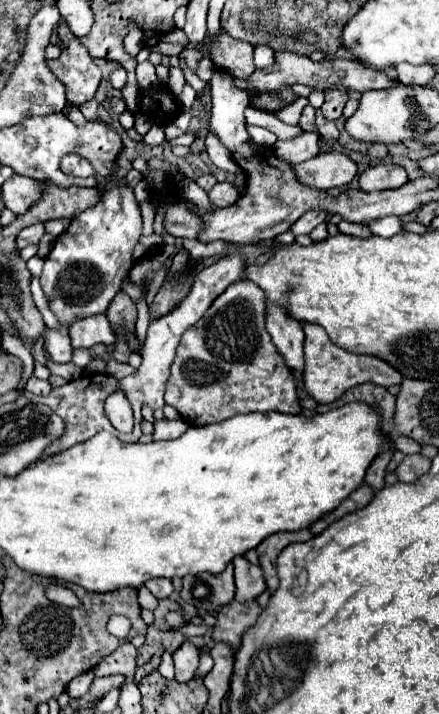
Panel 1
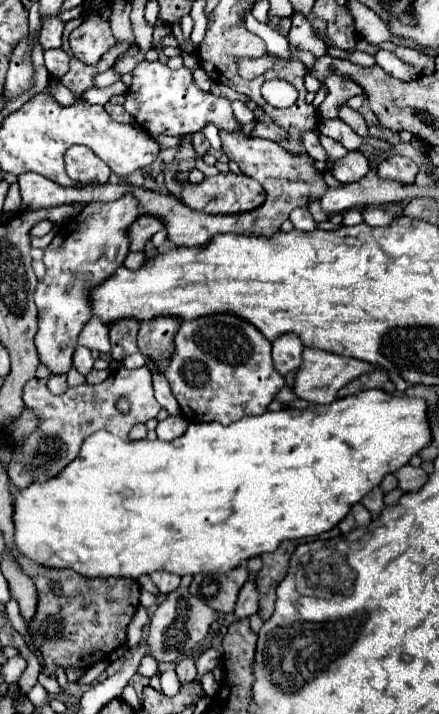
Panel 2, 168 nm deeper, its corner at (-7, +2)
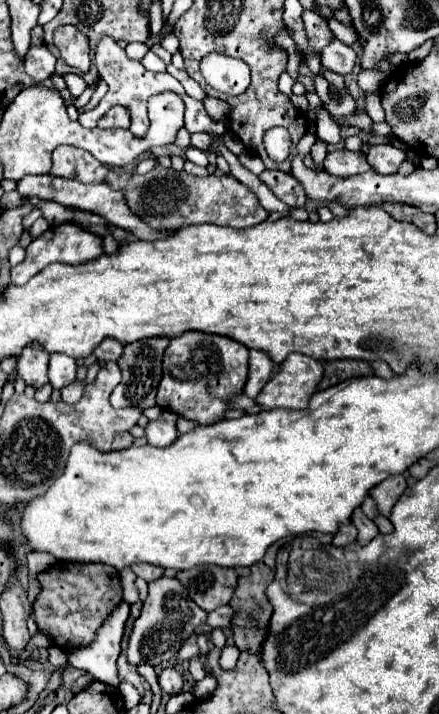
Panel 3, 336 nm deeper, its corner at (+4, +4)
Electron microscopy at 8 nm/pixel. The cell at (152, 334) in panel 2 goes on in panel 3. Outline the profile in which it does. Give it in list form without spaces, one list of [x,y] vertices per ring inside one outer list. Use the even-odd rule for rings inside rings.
[[[162,336],[152,340],[138,340],[136,344],[126,344],[124,352],[118,360],[118,366],[122,370],[122,382],[114,388],[110,402],[114,408],[126,408],[126,406],[140,406],[150,408],[156,404],[156,388],[162,378],[162,356],[170,340],[164,340]]]

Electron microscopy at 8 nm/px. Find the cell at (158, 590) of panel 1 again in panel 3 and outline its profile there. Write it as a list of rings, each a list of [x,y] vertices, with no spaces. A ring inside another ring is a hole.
[[[134,564],[134,574],[144,578],[146,582],[152,582],[152,580],[158,580],[160,576],[164,576],[164,568],[160,566],[152,566],[152,564]]]

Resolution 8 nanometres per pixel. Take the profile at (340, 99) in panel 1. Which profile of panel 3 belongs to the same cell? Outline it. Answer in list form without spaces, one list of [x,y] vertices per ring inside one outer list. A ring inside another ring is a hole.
[[[334,40],[332,44],[328,44],[322,50],[322,66],[326,70],[330,70],[330,72],[336,72],[336,74],[346,76],[348,72],[352,72],[354,62],[356,62],[354,50],[350,46],[342,44],[340,40]]]

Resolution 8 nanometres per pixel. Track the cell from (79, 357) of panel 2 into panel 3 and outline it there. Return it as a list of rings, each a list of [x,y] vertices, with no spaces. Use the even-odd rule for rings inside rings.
[[[52,354],[50,364],[48,364],[48,376],[50,384],[54,388],[64,388],[76,378],[76,360],[64,356],[64,354]]]

